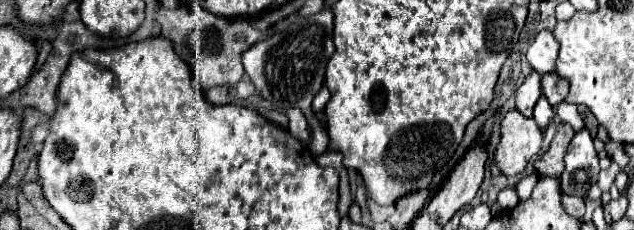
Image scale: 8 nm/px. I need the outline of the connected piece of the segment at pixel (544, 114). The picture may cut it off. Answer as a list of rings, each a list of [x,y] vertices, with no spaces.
[[[541,95],[541,99],[539,99],[537,105],[535,105],[535,113],[533,113],[533,119],[535,119],[537,127],[539,127],[541,131],[545,131],[545,129],[549,127],[549,123],[553,121],[553,117],[555,117],[553,107],[549,107],[547,101],[545,101],[545,97]]]

